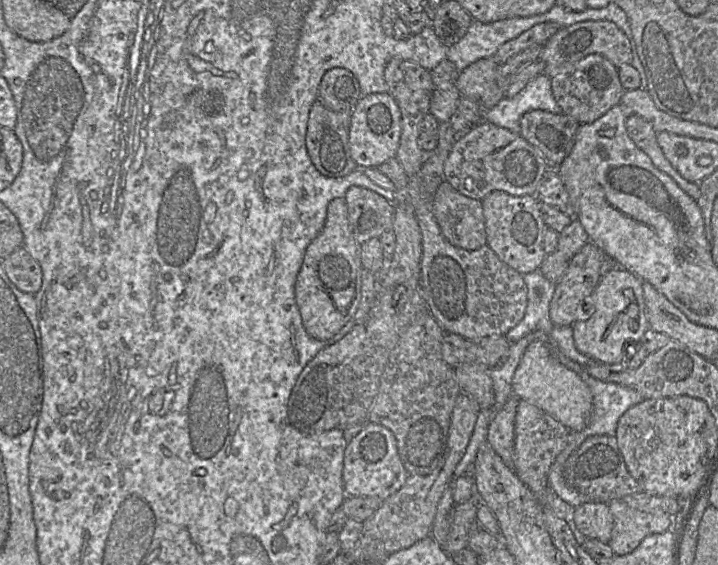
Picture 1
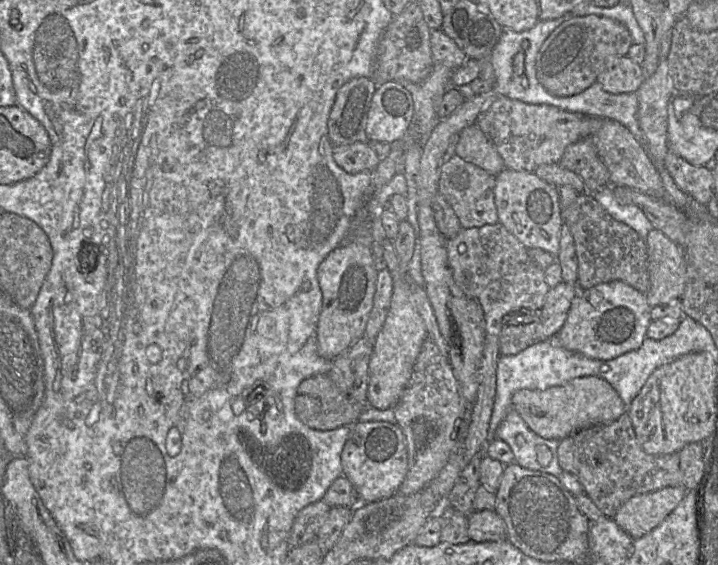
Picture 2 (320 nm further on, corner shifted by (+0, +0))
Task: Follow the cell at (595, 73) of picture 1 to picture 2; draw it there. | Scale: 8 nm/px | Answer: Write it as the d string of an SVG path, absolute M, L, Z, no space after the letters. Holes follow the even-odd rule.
M624 56L608 60L596 82L610 94L624 94L636 93L644 80L641 66Z

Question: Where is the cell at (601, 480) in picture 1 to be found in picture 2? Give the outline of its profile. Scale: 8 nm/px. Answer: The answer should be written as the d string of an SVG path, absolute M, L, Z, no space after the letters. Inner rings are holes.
M627 413L617 420L579 430L559 441L557 456L563 471L573 474L602 514L613 518L629 498L669 486L682 486L679 453L650 455L639 445Z

